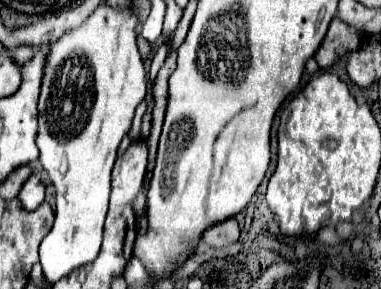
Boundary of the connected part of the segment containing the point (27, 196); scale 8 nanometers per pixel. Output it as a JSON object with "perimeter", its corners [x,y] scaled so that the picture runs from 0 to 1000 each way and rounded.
{"perimeter":[[[79,609],[68,637],[58,637],[58,664],[47,671],[47,692],[68,727],[89,727],[115,699],[115,637],[105,630],[100,609]]]}

